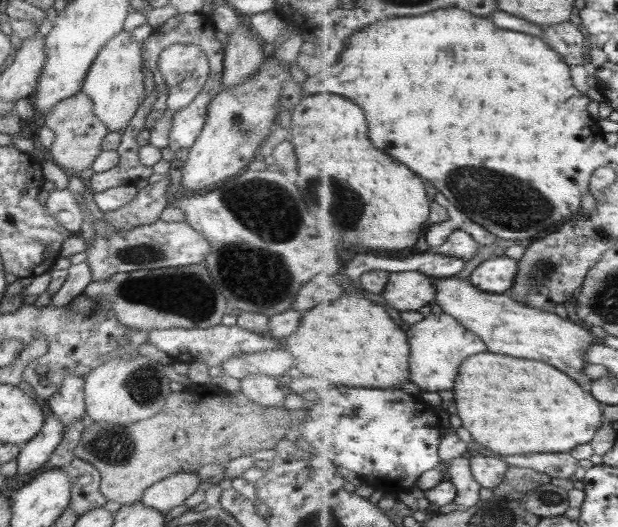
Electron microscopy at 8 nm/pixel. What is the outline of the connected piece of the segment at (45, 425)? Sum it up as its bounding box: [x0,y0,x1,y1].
[16,412,63,475]

